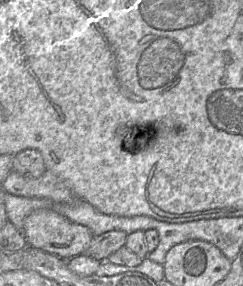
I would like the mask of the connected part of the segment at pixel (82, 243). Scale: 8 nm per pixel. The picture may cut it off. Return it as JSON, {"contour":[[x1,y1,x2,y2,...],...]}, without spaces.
{"contour":[[37,209,25,218,23,236,28,245,62,259,85,253,93,239,86,226,48,209]]}

